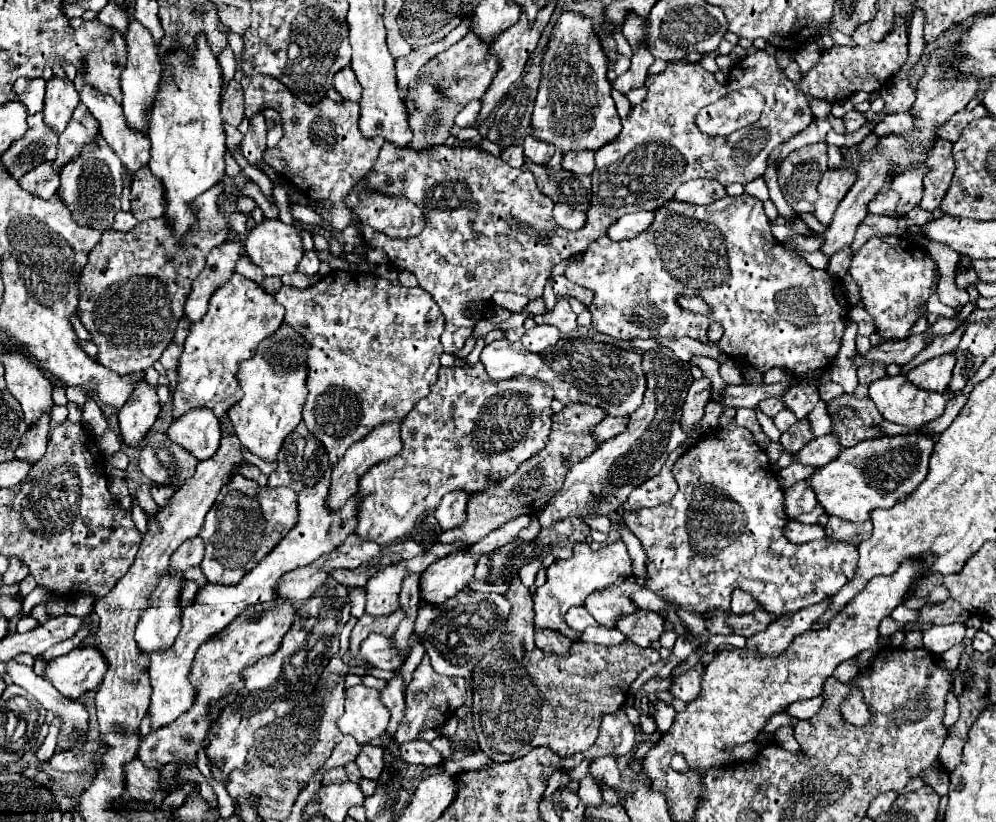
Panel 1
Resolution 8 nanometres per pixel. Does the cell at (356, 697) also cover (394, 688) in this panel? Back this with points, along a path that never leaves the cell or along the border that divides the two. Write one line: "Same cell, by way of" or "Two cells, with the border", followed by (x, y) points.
Two cells, with the border (380, 691), (380, 701), (385, 705), (385, 708), (387, 708), (387, 710), (389, 710), (390, 712), (390, 722), (388, 723), (386, 734)

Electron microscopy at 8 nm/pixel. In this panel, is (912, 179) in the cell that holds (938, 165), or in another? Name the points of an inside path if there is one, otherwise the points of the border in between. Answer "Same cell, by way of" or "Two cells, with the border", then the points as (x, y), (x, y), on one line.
Two cells, with the border (916, 208), (921, 203), (924, 194), (924, 179), (925, 176), (928, 174), (928, 168), (926, 166), (918, 167)

